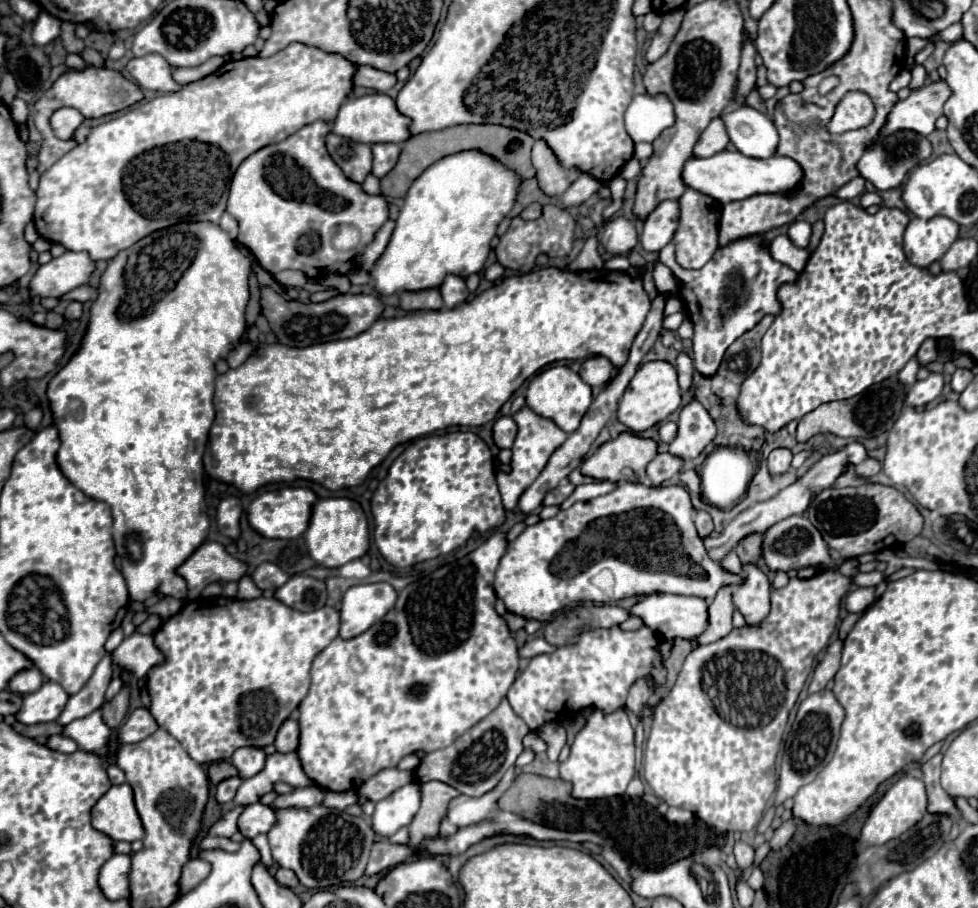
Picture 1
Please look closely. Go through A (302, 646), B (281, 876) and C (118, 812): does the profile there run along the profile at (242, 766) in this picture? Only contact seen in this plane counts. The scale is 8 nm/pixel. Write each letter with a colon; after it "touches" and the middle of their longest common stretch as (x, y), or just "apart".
A: touches (245, 746)
B: apart
C: apart

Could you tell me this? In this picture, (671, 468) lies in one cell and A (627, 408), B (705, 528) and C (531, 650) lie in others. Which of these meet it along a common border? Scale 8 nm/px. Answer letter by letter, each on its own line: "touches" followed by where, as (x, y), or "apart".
A: apart
B: apart
C: apart

